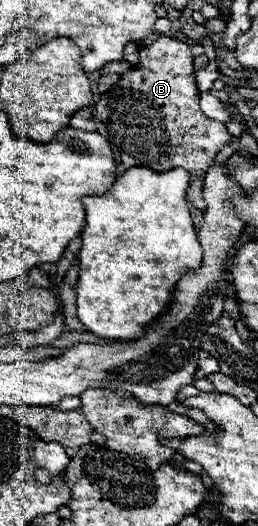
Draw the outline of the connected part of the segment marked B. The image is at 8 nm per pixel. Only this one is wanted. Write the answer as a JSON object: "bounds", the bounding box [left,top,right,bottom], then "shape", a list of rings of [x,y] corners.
{"bounds":[96,36,232,210],"shape":[[[158,36],[150,46],[144,46],[140,50],[140,62],[120,76],[120,80],[100,96],[96,104],[96,118],[106,126],[108,138],[112,144],[120,150],[122,166],[128,170],[132,166],[146,166],[152,170],[170,170],[170,168],[184,168],[190,174],[190,186],[188,186],[188,200],[194,208],[204,210],[206,204],[202,200],[202,182],[212,166],[212,160],[216,152],[232,138],[230,132],[222,122],[210,120],[200,110],[200,90],[196,86],[196,68],[194,68],[194,56],[190,54],[190,46],[182,40],[170,38],[170,36]]]}

